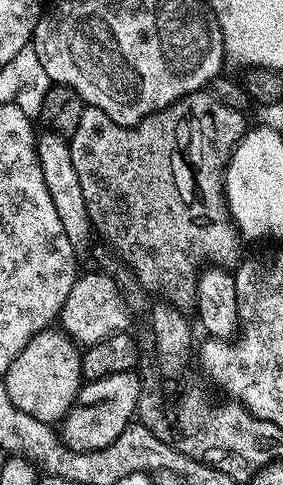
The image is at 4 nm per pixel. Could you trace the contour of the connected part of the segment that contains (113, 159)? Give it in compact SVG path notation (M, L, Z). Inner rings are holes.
M201 89L174 101L166 109L147 115L143 121L132 127L123 127L110 121L110 117L106 117L102 109L85 106L82 118L78 120L78 129L74 129L74 133L67 140L70 158L74 163L75 172L78 173L79 184L82 185L83 196L86 199L86 210L92 222L93 232L99 237L101 235L112 246L113 253L132 270L133 277L150 294L156 295L152 297L159 297L163 302L172 303L176 308L187 309L186 307L191 308L195 304L198 276L205 265L236 265L241 262L242 236L236 228L235 220L232 219L228 198L224 195L224 173L228 170L228 159L232 156L233 149L244 136L246 130L244 118L246 118L245 112L235 111L222 105L222 101L215 99L207 90Z

